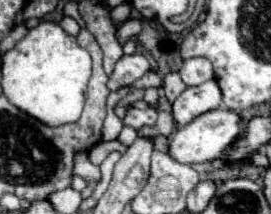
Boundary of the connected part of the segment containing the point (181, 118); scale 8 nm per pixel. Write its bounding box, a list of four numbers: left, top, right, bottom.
[172,80,222,126]

